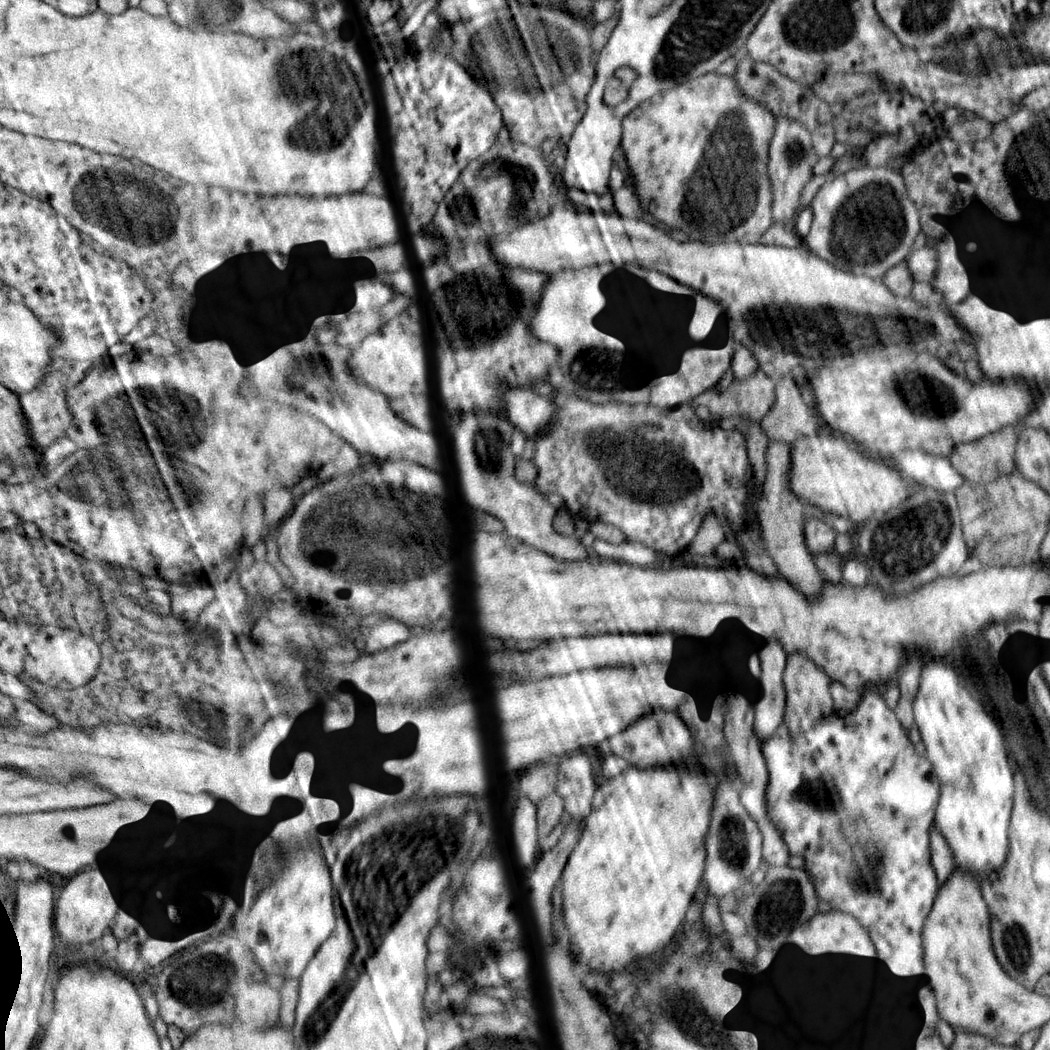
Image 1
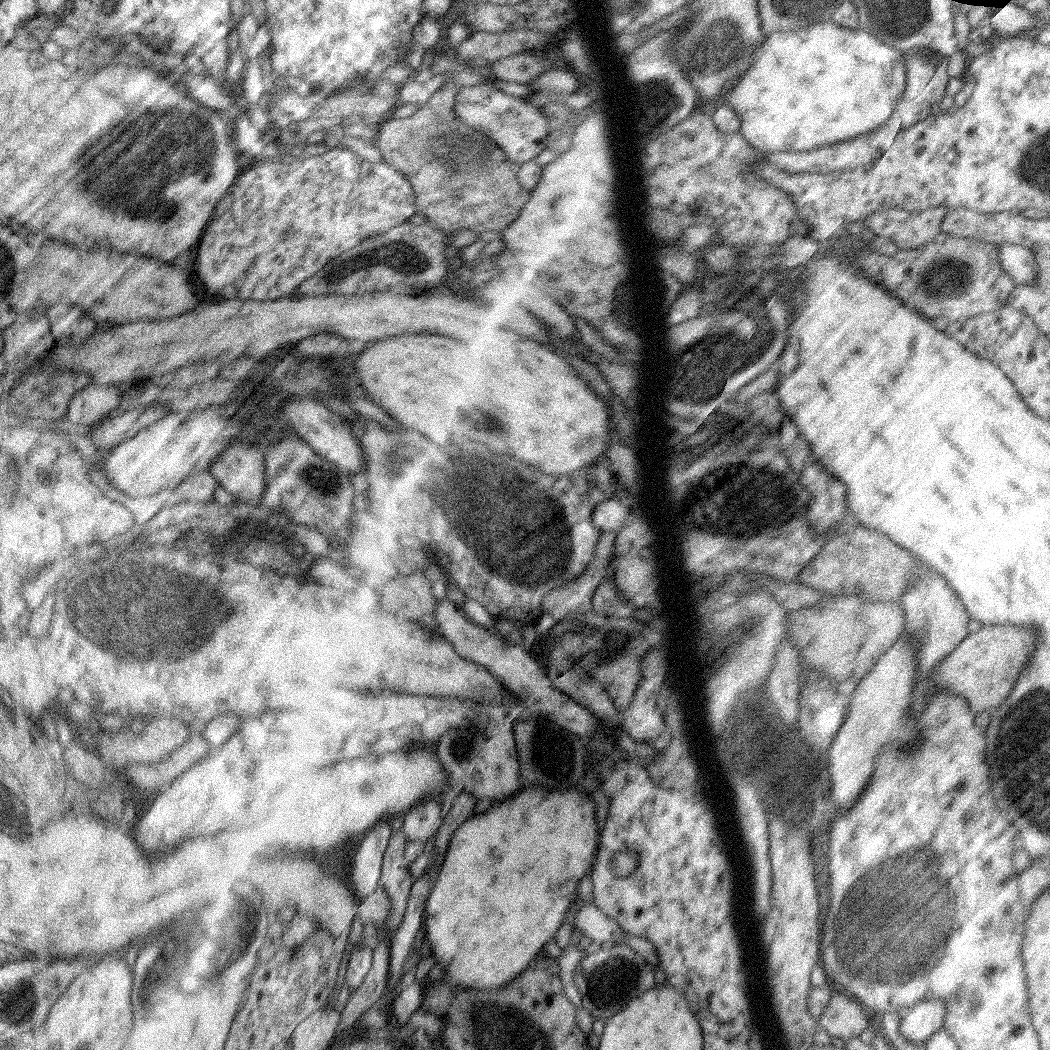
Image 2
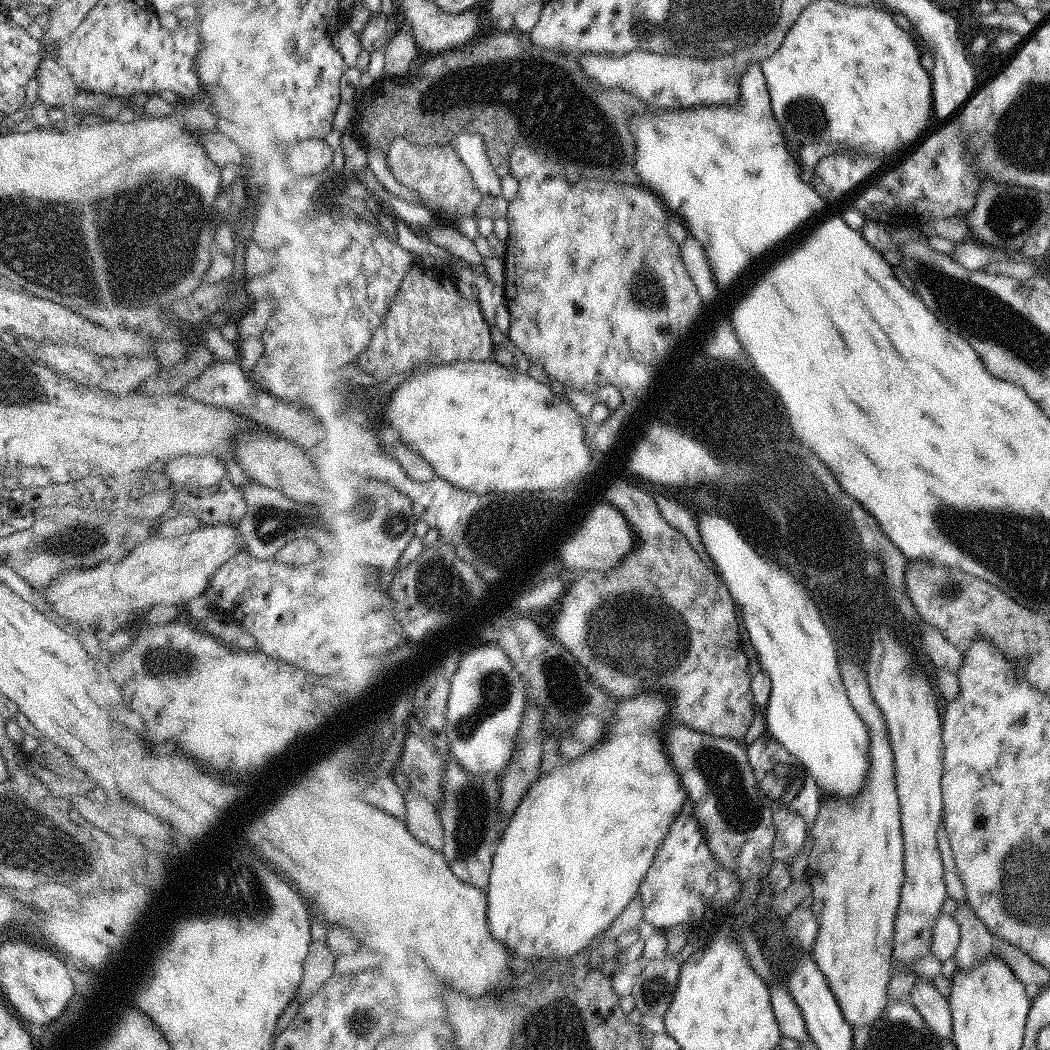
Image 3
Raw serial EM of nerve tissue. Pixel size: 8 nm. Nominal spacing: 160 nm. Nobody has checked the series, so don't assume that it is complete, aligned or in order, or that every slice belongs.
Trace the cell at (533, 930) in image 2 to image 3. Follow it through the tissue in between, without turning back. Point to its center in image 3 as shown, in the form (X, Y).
(578, 856)

